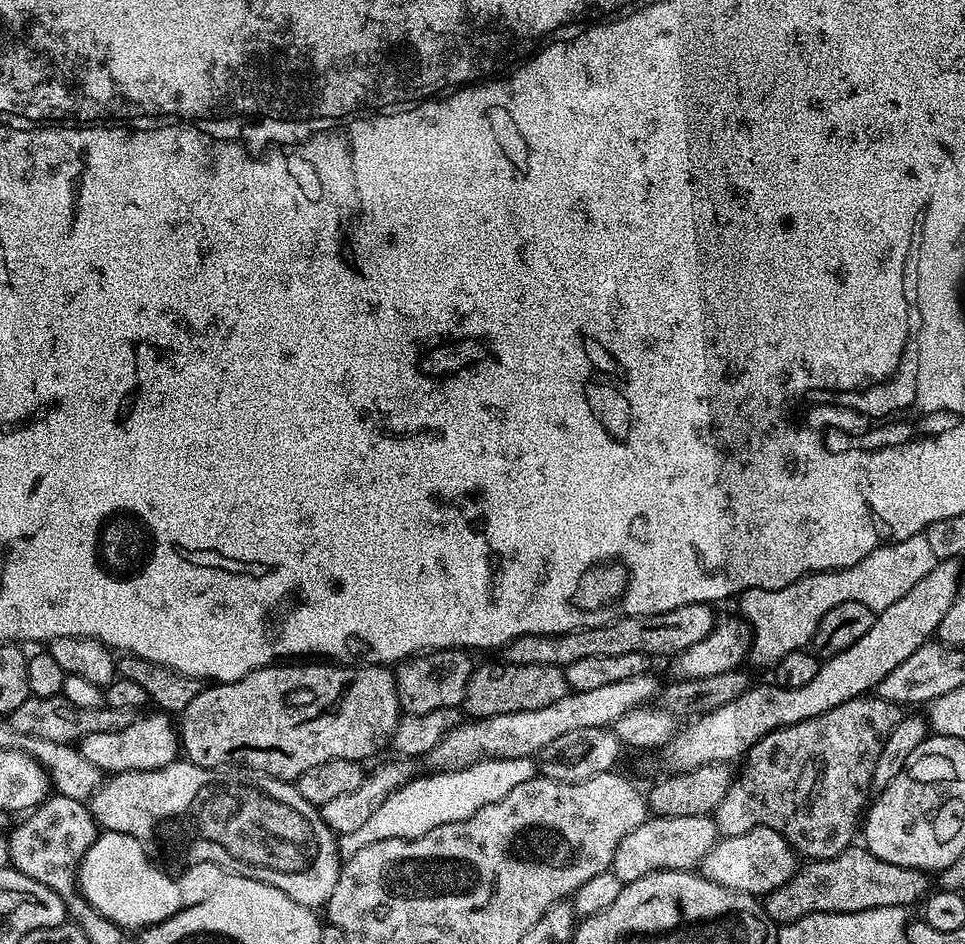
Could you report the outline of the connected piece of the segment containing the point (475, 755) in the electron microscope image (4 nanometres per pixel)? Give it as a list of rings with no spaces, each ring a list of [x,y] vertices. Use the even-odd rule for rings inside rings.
[[[647,671],[637,674],[634,678],[625,678],[623,682],[602,686],[598,690],[569,691],[568,695],[553,705],[544,706],[537,711],[516,711],[514,714],[473,719],[449,730],[429,755],[428,762],[431,762],[430,766],[433,769],[452,771],[464,769],[480,760],[536,756],[543,748],[564,734],[574,734],[578,730],[591,728],[608,728],[615,725],[616,720],[622,718],[622,714],[655,701],[662,688],[662,681],[652,675],[651,671]]]

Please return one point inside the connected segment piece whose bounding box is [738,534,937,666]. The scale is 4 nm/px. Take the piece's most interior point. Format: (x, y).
(782, 621)

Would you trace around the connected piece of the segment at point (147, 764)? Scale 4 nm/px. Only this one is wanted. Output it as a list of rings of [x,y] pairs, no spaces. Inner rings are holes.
[[[168,714],[156,716],[141,715],[126,730],[110,730],[106,734],[90,734],[79,741],[78,747],[82,758],[94,762],[98,770],[105,774],[117,772],[145,772],[158,770],[167,764],[175,764],[182,752],[177,725]]]

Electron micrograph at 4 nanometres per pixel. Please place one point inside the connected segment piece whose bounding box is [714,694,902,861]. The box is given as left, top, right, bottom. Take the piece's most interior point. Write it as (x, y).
(809, 782)

